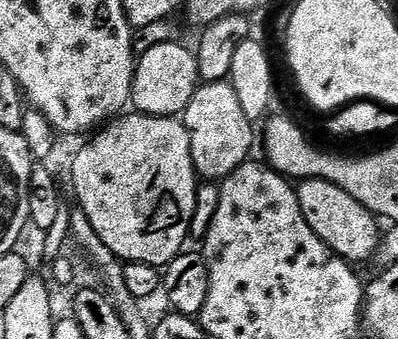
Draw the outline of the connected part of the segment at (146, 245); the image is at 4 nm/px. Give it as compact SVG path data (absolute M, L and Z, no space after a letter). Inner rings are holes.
M133 111L131 115L132 116L121 115L119 118L105 123L103 127L91 137L93 140L90 141L85 148L77 150L76 157L72 160L72 188L76 191L76 200L80 203L81 210L84 211L85 218L83 219L86 221L86 224L97 232L98 238L102 240L105 246L107 246L117 258L124 262L142 262L143 264L155 266L167 266L175 256L180 255L182 249L185 247L184 239L189 239L191 218L195 212L198 175L191 162L190 136L187 134L183 119L174 116L148 116L145 112L138 111Z

